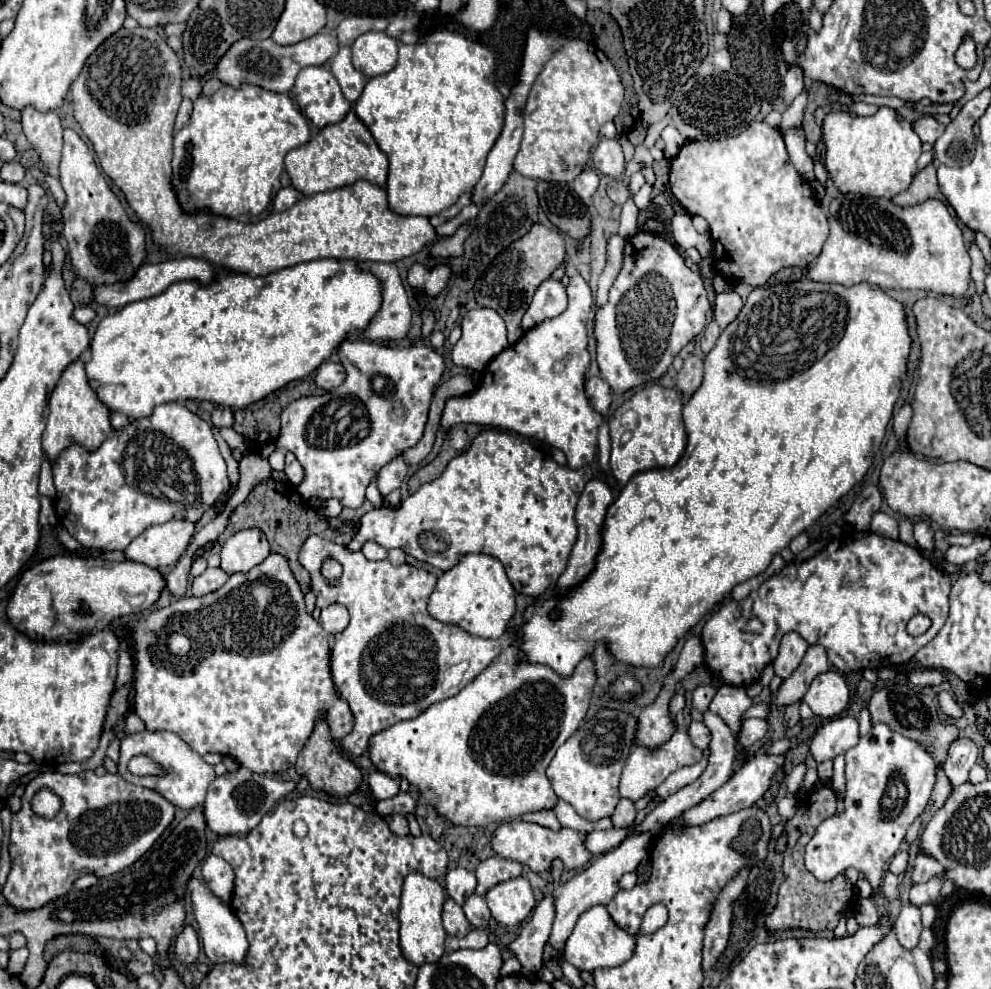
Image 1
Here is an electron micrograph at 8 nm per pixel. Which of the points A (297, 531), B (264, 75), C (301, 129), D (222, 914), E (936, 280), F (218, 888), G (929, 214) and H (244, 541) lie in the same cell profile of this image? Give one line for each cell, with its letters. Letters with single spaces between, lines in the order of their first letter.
A
B
C
D
E G
F
H

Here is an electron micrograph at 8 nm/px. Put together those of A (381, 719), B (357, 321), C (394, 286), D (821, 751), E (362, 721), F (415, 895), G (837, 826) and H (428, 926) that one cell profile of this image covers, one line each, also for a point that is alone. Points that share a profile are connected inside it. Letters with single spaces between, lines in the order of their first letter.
A E
B
C
D
F H
G

